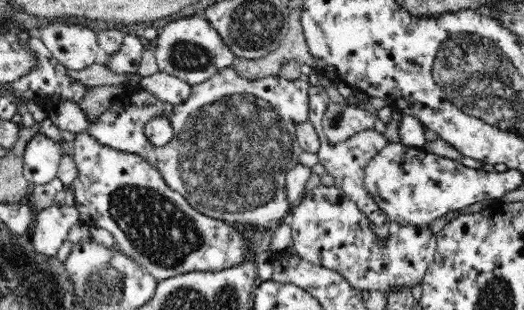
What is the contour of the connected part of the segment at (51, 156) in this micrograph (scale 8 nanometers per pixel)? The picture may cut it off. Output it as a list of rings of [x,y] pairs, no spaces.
[[[39,133],[27,143],[24,151],[24,174],[29,183],[43,185],[57,178],[64,153],[61,143]]]

